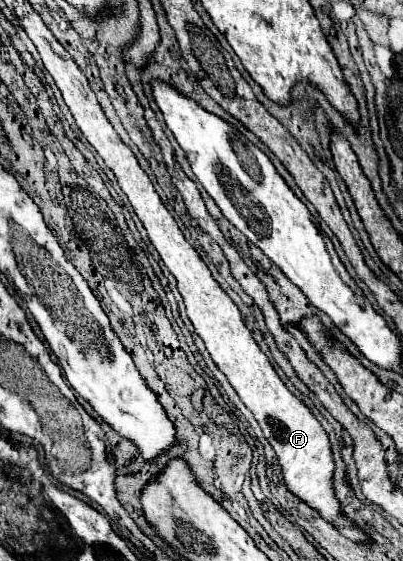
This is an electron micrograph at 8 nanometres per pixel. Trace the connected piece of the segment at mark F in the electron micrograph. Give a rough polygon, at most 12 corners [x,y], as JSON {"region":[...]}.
{"region":[[30,37],[78,129],[176,277],[212,361],[254,413],[286,487],[348,539],[328,433],[276,375],[184,239],[84,73]]}

